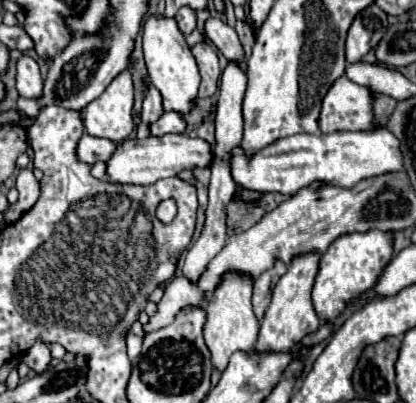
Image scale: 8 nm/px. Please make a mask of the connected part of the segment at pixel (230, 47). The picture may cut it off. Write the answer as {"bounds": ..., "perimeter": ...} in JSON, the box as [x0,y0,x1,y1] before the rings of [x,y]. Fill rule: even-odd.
{"bounds":[204,17,246,69],"perimeter":[[[210,17],[206,19],[204,23],[204,35],[208,41],[212,41],[220,53],[224,53],[224,57],[228,61],[234,61],[234,59],[240,59],[242,61],[242,67],[246,69],[246,61],[244,61],[244,49],[240,45],[240,39],[236,35],[236,31],[226,25],[222,19],[216,19],[216,17]]]}

